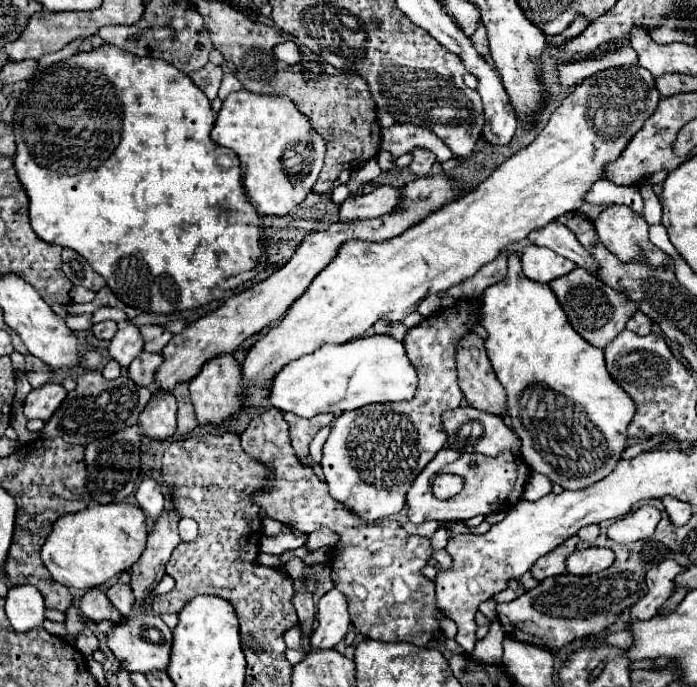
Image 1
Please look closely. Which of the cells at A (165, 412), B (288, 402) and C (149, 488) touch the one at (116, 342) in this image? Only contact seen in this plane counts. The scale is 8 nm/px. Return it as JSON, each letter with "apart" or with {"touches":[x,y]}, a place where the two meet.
{"A":"apart","B":"apart","C":"apart"}

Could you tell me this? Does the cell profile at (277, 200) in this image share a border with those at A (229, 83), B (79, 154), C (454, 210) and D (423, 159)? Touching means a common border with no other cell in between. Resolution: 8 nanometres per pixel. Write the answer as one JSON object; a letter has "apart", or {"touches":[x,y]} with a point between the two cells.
{"A":{"touches":[231,93]},"B":{"touches":[240,167]},"C":"apart","D":"apart"}

